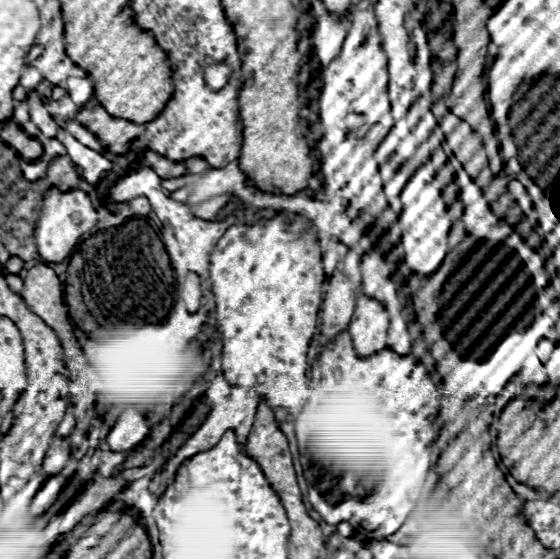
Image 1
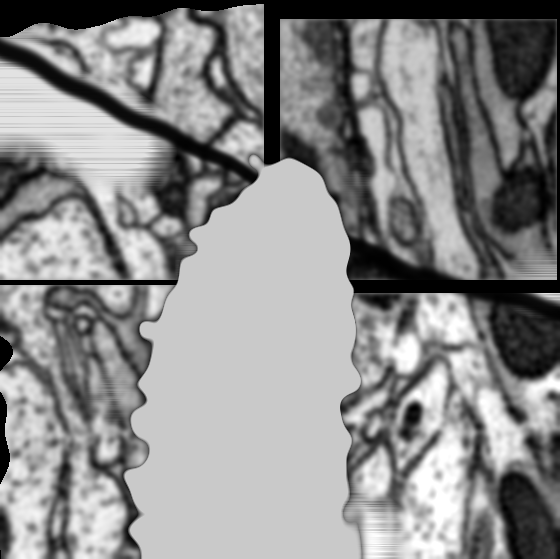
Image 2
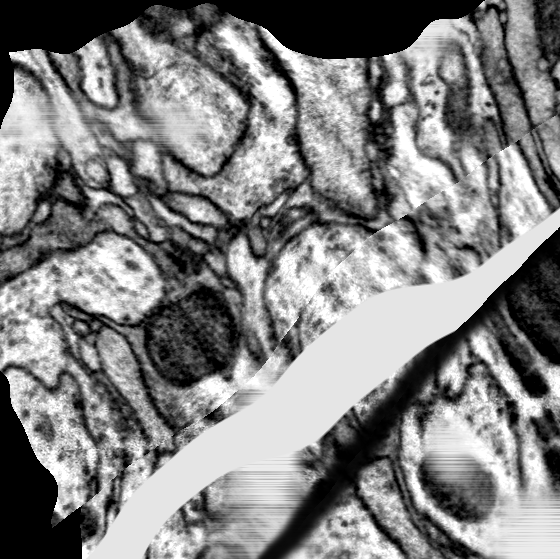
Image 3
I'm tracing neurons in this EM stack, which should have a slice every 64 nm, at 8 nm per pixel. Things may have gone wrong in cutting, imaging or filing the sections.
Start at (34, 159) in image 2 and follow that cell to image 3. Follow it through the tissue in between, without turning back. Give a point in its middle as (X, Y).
(64, 187)

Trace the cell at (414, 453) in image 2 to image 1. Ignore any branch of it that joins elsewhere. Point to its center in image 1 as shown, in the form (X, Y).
(368, 326)

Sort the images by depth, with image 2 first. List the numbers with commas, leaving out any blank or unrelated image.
2, 3, 1

